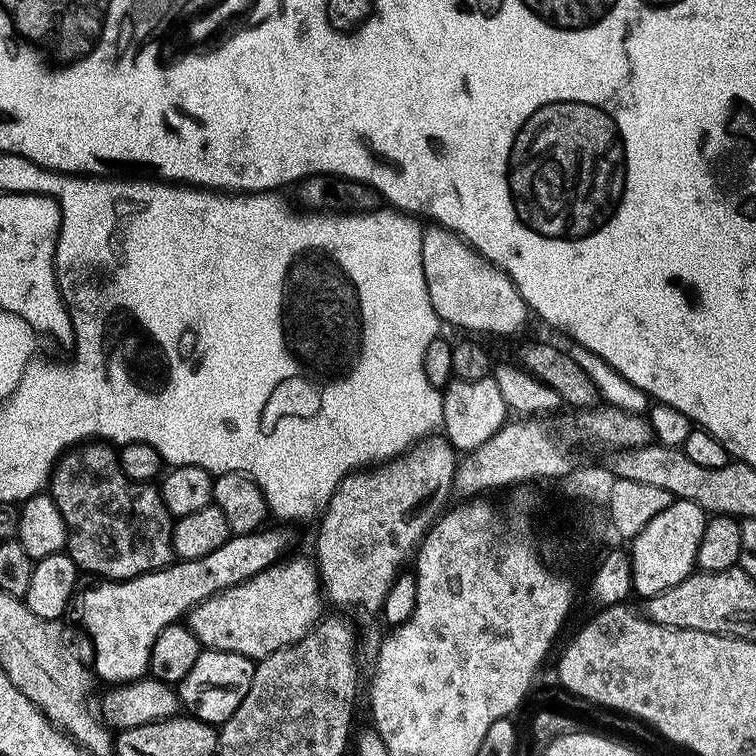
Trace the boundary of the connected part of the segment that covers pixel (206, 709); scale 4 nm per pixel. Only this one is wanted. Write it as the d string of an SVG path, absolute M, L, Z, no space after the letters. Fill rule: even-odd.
M213 648L201 651L198 662L194 662L190 674L182 678L178 685L178 695L181 705L196 719L213 726L219 726L242 706L242 698L250 690L250 682L254 682L256 664L242 654L234 654L226 650Z

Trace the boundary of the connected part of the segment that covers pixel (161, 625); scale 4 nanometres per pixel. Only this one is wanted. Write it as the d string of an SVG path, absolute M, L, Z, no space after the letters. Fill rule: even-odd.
M261 527L255 532L231 535L226 543L197 560L176 560L157 572L147 572L132 580L96 582L93 588L79 593L80 620L92 639L92 660L97 677L109 685L126 684L141 679L149 671L148 663L154 642L162 630L183 621L192 607L254 574L269 568L285 555L292 544L287 527Z

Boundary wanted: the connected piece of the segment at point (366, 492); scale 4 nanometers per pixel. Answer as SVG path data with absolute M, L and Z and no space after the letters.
M433 434L416 441L402 456L379 466L369 466L345 476L334 490L330 502L319 517L314 559L320 570L323 595L336 608L359 612L364 616L381 615L386 596L404 564L415 557L429 528L445 511L444 503L452 496L458 453L443 435Z

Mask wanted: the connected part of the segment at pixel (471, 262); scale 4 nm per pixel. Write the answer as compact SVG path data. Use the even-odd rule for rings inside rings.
M428 226L424 228L424 237L422 238L422 274L426 274L426 290L430 294L430 302L434 306L436 315L440 317L445 325L453 324L456 328L465 328L465 333L480 334L476 332L489 332L492 336L512 336L515 332L520 332L524 328L524 323L530 320L528 311L528 303L522 298L522 294L518 294L518 290L514 286L511 278L504 273L503 268L492 264L482 254L478 254L473 250L467 241L462 236L457 236L456 233L450 231L449 228L441 228L439 226Z

